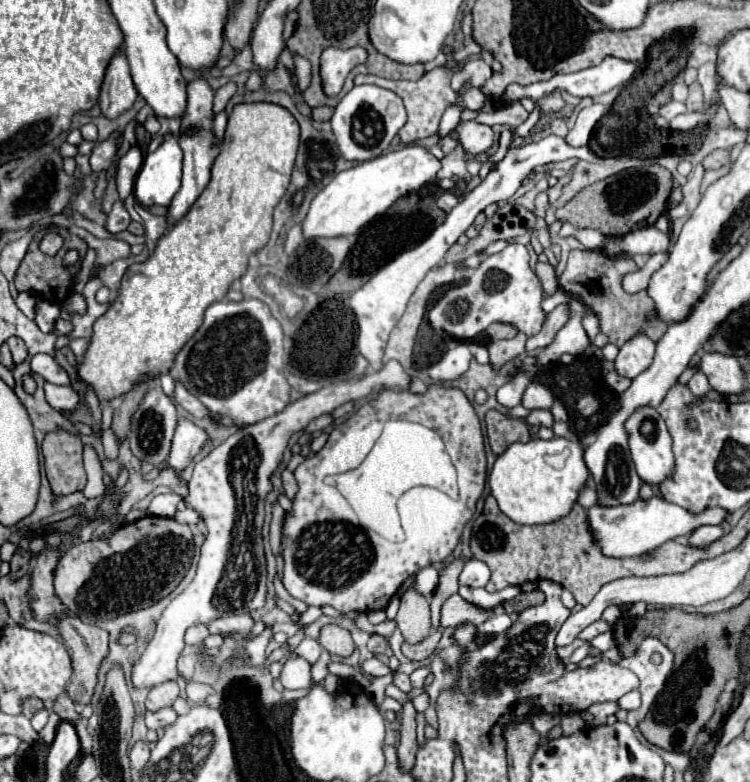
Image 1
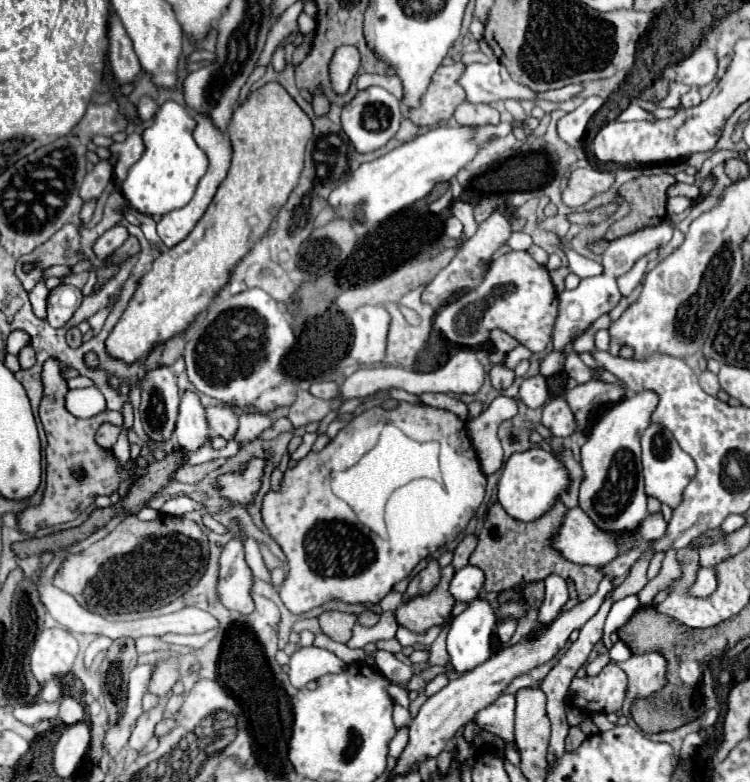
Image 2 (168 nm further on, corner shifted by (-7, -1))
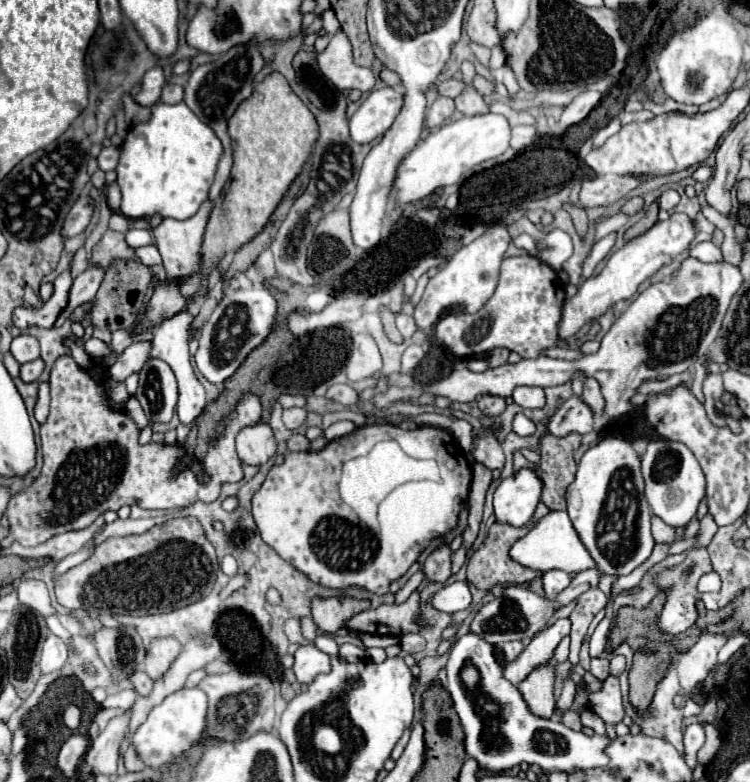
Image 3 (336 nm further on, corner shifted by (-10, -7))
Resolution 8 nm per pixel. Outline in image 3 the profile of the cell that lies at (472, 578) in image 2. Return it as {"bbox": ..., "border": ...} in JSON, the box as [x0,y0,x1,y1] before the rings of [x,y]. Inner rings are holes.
{"bbox":[429,581,471,613],"border":[[[465,581],[445,585],[437,593],[433,593],[429,603],[431,603],[431,607],[435,607],[437,611],[443,611],[443,613],[455,613],[455,611],[467,609],[471,605],[469,585]]]}

